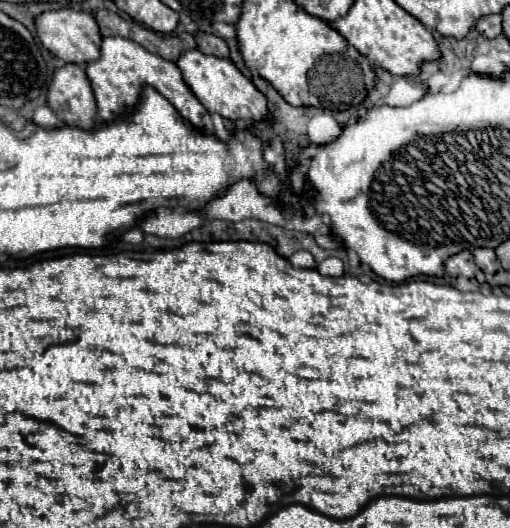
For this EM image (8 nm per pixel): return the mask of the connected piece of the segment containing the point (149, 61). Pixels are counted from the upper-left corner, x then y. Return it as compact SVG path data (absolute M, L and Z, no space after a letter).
M103 38L101 58L85 66L85 72L91 80L93 94L97 100L97 112L103 120L113 120L113 116L125 116L125 106L129 106L131 112L133 104L137 104L137 96L141 96L141 84L153 84L153 88L157 88L157 92L161 92L177 108L177 112L181 112L181 116L191 122L193 128L201 128L201 132L209 132L209 136L215 136L215 126L209 110L197 100L197 96L193 96L177 64L145 50L133 40Z

